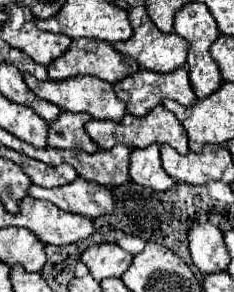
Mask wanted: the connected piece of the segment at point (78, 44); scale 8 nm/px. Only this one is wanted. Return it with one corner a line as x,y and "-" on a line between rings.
73,39
67,53
47,65
49,79
63,81
77,75
93,75
103,81
115,83
123,77
131,77
139,71
135,59
129,57
125,63
123,55
117,53
107,41
97,39

